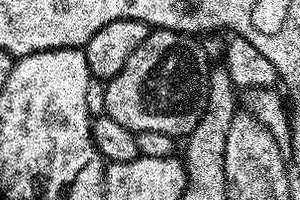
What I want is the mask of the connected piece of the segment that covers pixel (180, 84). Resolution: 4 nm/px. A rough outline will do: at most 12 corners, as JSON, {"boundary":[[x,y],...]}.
{"boundary":[[153,28],[103,86],[133,133],[194,131],[210,64],[195,36]]}

